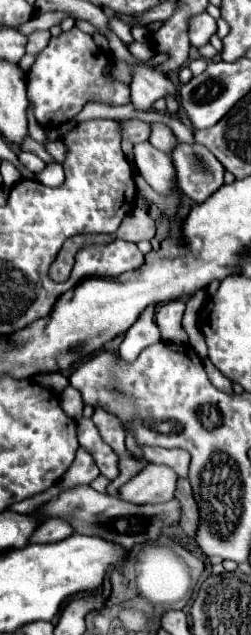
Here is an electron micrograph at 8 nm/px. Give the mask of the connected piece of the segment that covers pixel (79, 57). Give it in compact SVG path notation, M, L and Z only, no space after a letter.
M75 26L70 32L62 32L56 38L50 38L48 46L36 56L30 72L28 72L28 94L34 102L34 116L42 126L56 126L66 120L72 120L88 102L101 102L109 106L130 104L130 86L124 82L111 80L106 76L110 66L110 54L102 52L90 34L78 30Z

